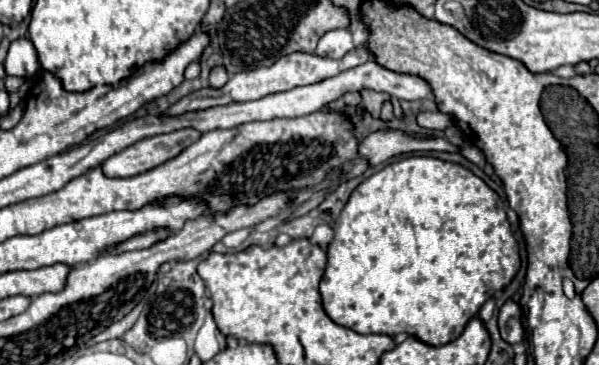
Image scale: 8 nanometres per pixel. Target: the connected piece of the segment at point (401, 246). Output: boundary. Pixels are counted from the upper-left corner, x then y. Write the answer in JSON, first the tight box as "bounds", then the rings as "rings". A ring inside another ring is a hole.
{"bounds":[320,156,520,346],"rings":[[[412,156],[404,158],[398,162],[392,162],[384,166],[380,172],[372,174],[366,178],[350,196],[346,202],[340,218],[334,224],[334,240],[328,246],[328,266],[324,272],[324,278],[320,282],[320,294],[322,294],[322,304],[326,314],[340,326],[346,326],[358,334],[408,334],[418,338],[420,342],[428,346],[444,346],[448,342],[454,342],[466,328],[466,324],[478,314],[482,304],[490,300],[498,290],[504,290],[512,278],[516,276],[520,268],[520,256],[518,256],[518,246],[516,240],[510,232],[510,224],[504,212],[504,204],[500,202],[498,194],[486,186],[486,182],[478,176],[474,176],[470,170],[466,170],[460,164],[450,164],[438,158],[428,158],[428,156]]]}

